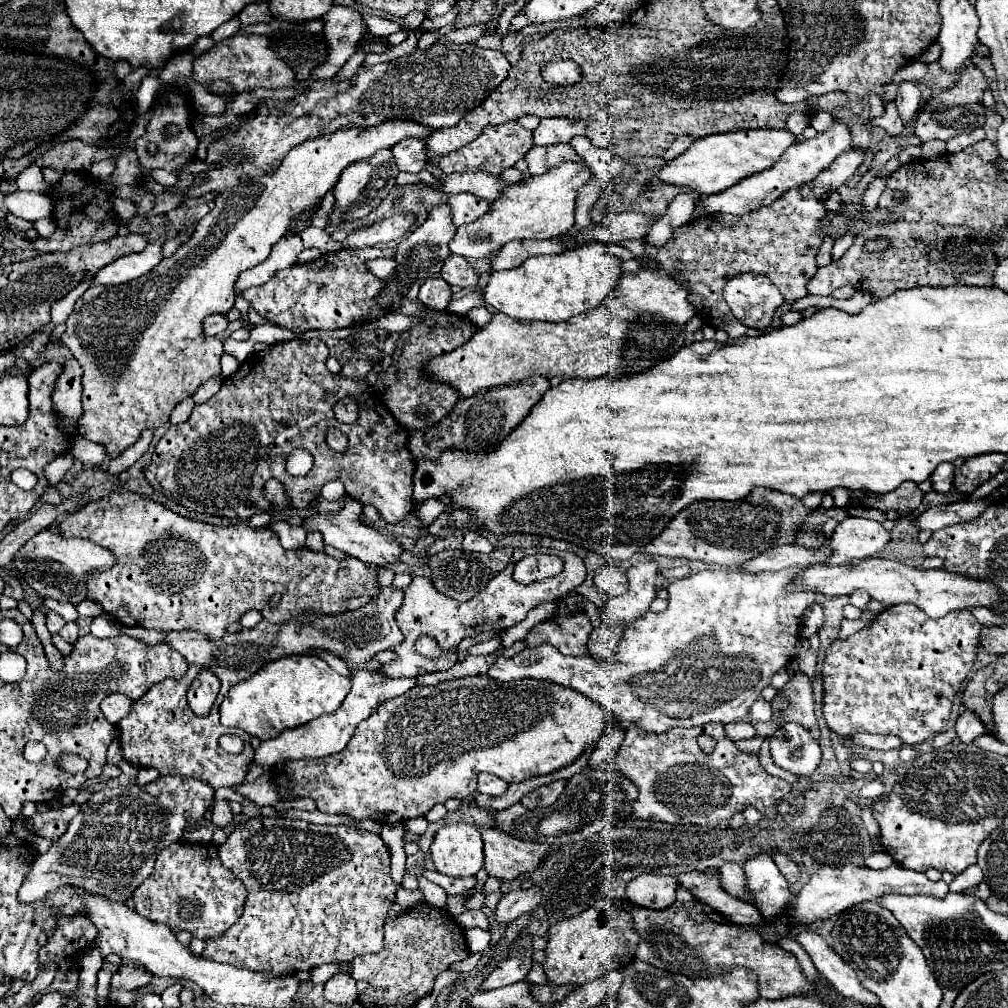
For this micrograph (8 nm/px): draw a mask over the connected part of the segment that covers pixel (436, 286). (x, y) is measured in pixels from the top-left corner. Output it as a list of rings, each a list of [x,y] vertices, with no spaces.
[[[429,278],[419,290],[419,300],[433,310],[445,310],[451,302],[451,286],[443,278]]]

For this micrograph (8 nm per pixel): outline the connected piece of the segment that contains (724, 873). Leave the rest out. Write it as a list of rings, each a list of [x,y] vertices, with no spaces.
[[[727,862],[721,866],[721,888],[725,892],[729,892],[731,896],[753,904],[753,898],[749,898],[749,894],[745,894],[745,872],[741,870],[739,864]]]

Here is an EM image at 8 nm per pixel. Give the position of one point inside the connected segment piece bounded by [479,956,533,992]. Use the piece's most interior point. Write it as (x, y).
(511, 970)

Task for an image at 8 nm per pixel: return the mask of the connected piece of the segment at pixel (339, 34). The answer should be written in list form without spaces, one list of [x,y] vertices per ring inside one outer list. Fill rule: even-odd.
[[[335,4],[325,16],[325,38],[329,42],[329,62],[319,70],[313,70],[315,79],[331,79],[347,60],[355,54],[357,42],[365,38],[367,26],[361,14],[353,8]]]

